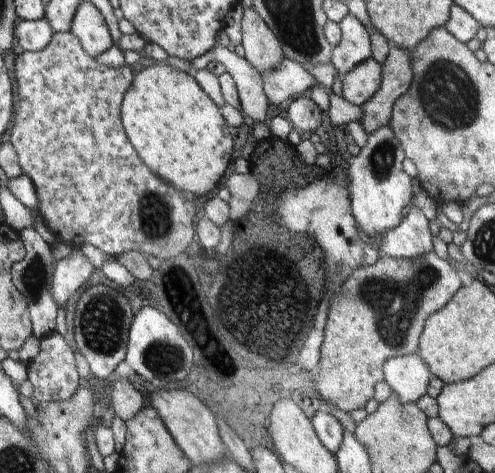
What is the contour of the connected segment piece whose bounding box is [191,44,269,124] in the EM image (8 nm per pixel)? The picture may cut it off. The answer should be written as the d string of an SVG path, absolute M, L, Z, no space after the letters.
M215 44L215 48L191 62L191 68L205 70L207 64L221 64L225 68L225 74L229 74L237 88L237 100L241 106L241 114L245 120L251 122L265 122L265 112L269 106L269 100L263 94L263 78L261 74L247 64L245 58L237 56L235 52L229 52L221 44Z

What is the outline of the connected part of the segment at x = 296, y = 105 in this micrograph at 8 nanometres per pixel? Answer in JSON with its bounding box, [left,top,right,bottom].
[287,94,321,136]

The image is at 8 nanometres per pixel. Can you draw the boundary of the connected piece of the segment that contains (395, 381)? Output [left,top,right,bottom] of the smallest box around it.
[383,356,431,404]

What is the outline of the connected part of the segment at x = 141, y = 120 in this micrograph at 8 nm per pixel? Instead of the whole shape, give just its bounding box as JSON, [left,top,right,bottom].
[119,62,233,198]

